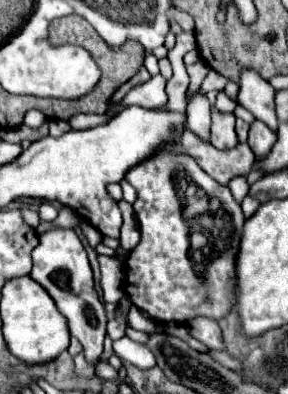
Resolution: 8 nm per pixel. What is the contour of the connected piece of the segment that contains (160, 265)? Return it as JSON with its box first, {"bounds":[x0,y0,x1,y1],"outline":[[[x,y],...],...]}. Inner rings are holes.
{"bounds":[126,145,246,325],"outline":[[[172,145],[168,149],[164,149],[162,153],[158,153],[156,157],[140,163],[138,167],[130,169],[126,175],[126,181],[134,185],[138,199],[132,205],[136,219],[138,219],[138,229],[140,229],[140,243],[128,253],[126,257],[126,295],[132,301],[132,305],[136,305],[140,311],[148,313],[154,321],[158,323],[176,323],[176,325],[184,325],[194,317],[208,317],[214,321],[220,321],[222,317],[226,317],[234,307],[236,307],[236,287],[234,287],[234,277],[236,277],[236,253],[238,253],[238,239],[242,233],[242,225],[246,221],[246,217],[242,215],[240,205],[234,201],[232,193],[228,187],[216,183],[212,177],[208,177],[198,165],[196,161],[192,161],[192,157],[184,155],[180,151],[180,145]],[[184,171],[194,185],[209,197],[220,199],[220,203],[224,205],[224,209],[228,209],[228,213],[232,213],[232,225],[234,225],[234,235],[232,235],[232,245],[226,253],[222,253],[220,257],[216,257],[216,261],[208,261],[208,269],[206,273],[200,277],[194,273],[194,263],[188,255],[188,225],[184,225],[182,219],[182,204],[178,198],[176,190],[176,177],[178,173]]]}

